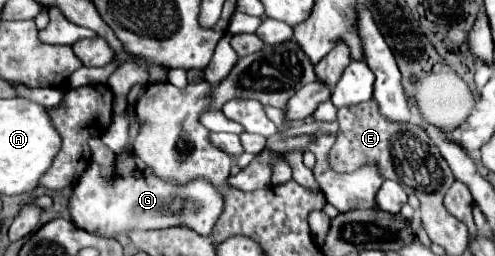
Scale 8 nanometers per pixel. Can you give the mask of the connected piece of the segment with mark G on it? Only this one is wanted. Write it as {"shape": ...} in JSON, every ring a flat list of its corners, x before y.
{"shape":[[128,110,124,114,112,114,112,122,104,132,102,142,114,152,114,170,108,178,104,178,100,166,92,162,78,178,68,198,70,220,74,226,102,238,116,238,118,234,126,234,130,230,164,230,174,226,184,226,198,232,200,236,210,236,218,216,224,212,222,192,206,178,174,184,156,176,146,164,138,160,136,154,126,152,130,144,128,126]]}

